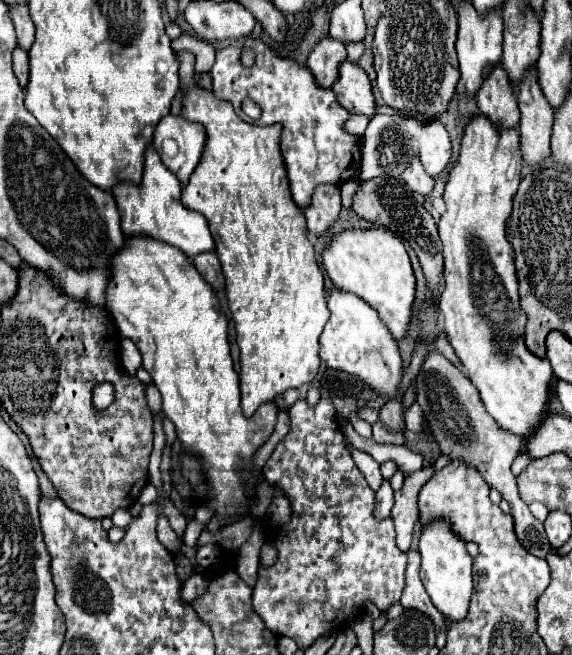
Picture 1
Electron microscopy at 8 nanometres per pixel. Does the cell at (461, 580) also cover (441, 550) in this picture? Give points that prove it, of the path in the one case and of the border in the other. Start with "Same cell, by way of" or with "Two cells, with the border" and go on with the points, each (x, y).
Same cell, by way of (453, 567)

